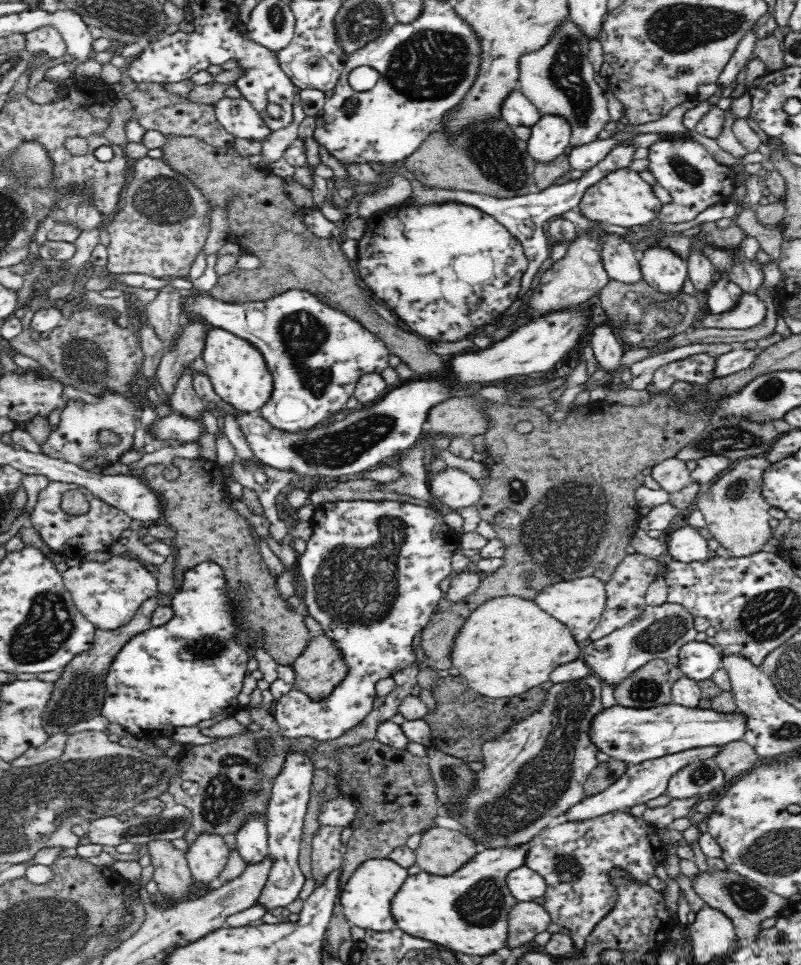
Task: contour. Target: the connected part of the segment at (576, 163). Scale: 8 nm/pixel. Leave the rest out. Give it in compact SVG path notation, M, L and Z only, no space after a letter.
M620 131L616 132L612 138L608 138L608 140L594 140L588 144L576 145L569 154L570 164L572 168L584 172L598 164L619 140L626 140L632 138L632 136L634 134L622 134Z

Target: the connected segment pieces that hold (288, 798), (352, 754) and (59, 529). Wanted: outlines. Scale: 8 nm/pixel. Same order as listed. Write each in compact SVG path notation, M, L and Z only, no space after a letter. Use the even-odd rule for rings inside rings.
M288 754L284 768L275 776L270 800L267 802L267 843L269 854L274 857L274 867L271 869L266 887L260 896L259 902L268 907L269 910L275 907L286 907L294 902L300 896L305 884L305 877L298 866L298 848L300 848L300 834L302 832L302 823L304 814L308 808L310 800L310 784L312 780L313 766L305 758L305 754Z
M368 739L354 746L347 746L337 751L332 751L328 758L332 758L338 764L338 770L327 769L329 781L335 781L337 790L342 797L349 801L356 809L355 819L350 827L352 834L350 840L345 843L345 852L341 864L341 892L348 880L352 877L360 865L370 859L387 858L395 848L404 846L414 832L422 832L430 828L431 821L438 816L436 811L437 792L435 781L431 776L431 770L426 762L426 757L414 755L408 750L397 749L382 744L378 739ZM374 764L386 766L386 772L382 778L372 779L368 776L368 768Z
M50 481L47 486L38 493L37 500L33 502L34 509L29 517L29 525L36 530L40 539L49 546L50 550L66 558L82 558L88 552L109 552L111 545L121 538L122 531L130 528L132 518L124 514L121 510L106 504L103 500L96 498L86 487L58 481ZM80 488L88 502L90 503L89 511L86 514L74 516L66 514L60 508L62 494Z

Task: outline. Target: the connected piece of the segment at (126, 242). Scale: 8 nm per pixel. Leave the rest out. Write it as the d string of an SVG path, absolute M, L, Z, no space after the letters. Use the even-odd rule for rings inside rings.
M146 156L130 162L128 181L123 191L120 197L124 199L124 206L107 219L104 225L111 238L107 245L106 270L111 274L132 272L162 279L188 276L210 231L211 208L204 199L204 194L200 193L200 188L196 188L187 178L176 174L161 158L152 159ZM146 220L150 224L176 224L176 226L140 226L140 222Z

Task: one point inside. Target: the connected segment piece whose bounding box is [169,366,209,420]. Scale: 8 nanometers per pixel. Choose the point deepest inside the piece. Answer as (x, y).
(184, 400)

